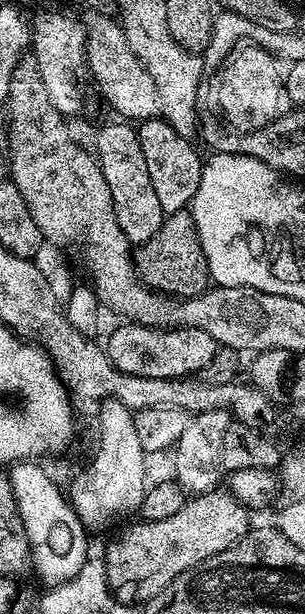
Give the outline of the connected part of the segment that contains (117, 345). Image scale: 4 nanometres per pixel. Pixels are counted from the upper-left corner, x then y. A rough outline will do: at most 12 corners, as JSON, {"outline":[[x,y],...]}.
{"outline":[[122,324],[104,342],[120,372],[185,379],[219,350],[216,340]]}

